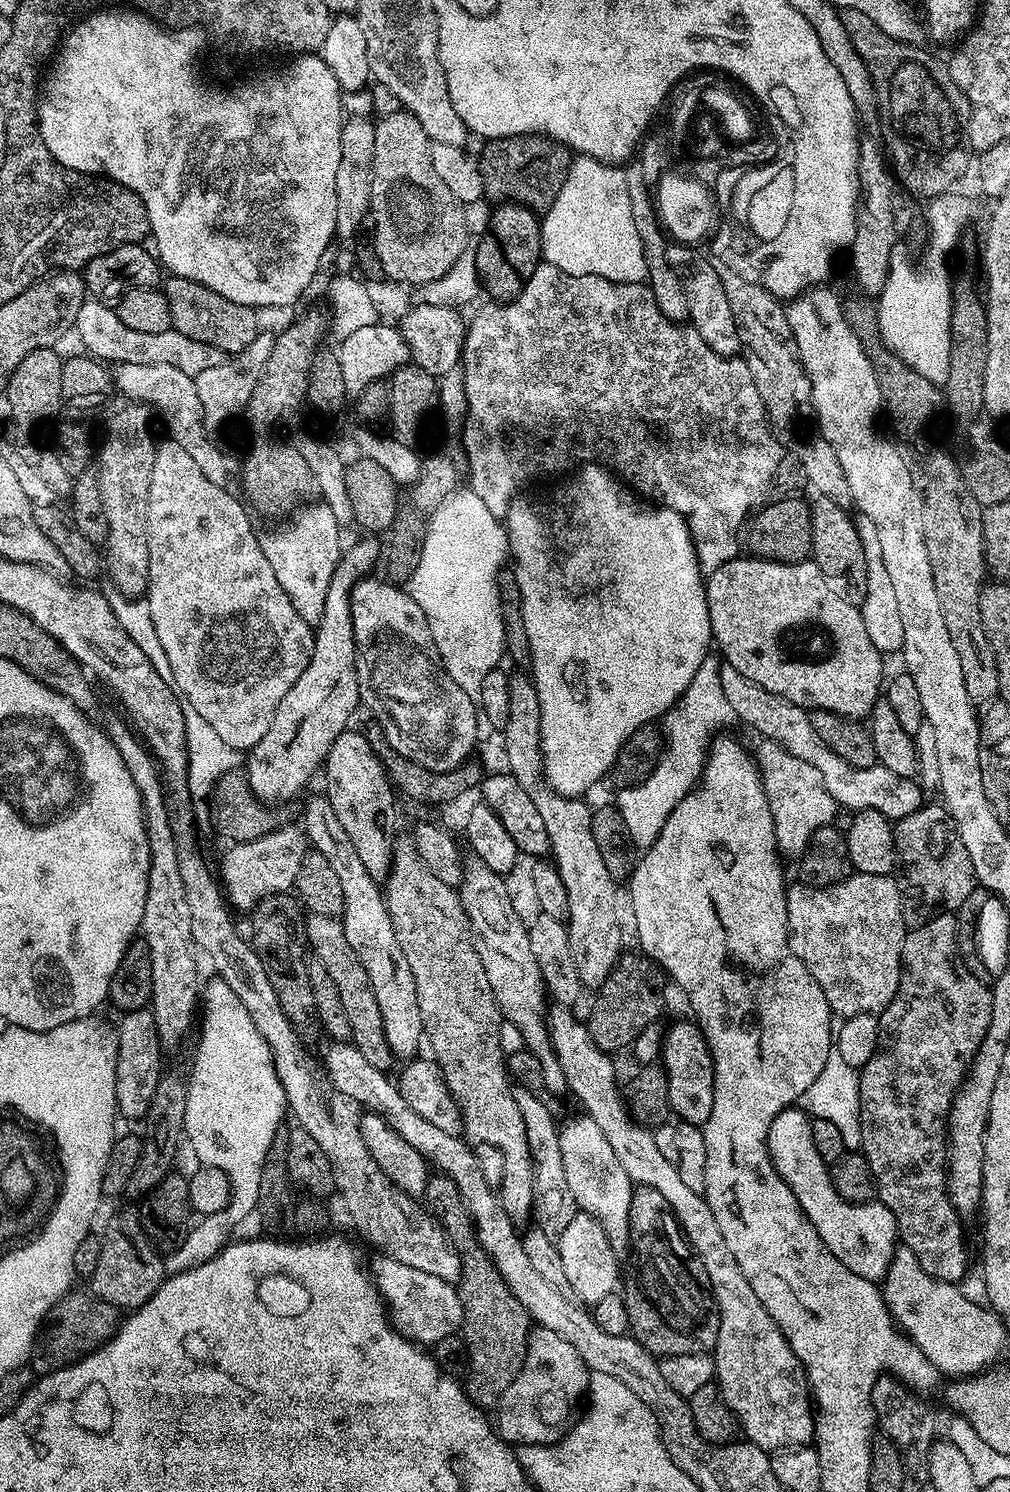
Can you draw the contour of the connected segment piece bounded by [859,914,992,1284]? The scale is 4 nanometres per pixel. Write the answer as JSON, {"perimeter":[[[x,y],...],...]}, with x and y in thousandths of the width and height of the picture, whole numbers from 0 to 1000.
{"perimeter":[[[943,613],[926,614],[924,617],[910,619],[908,622],[902,623],[896,627],[893,642],[891,643],[889,664],[885,666],[881,674],[870,679],[871,698],[867,699],[865,709],[861,709],[861,712],[857,712],[857,714],[850,716],[853,773],[861,779],[861,784],[867,790],[867,801],[870,806],[876,807],[881,811],[881,814],[885,814],[890,833],[896,836],[905,838],[909,847],[912,847],[913,851],[917,851],[917,854],[921,854],[921,857],[929,857],[938,861],[950,859],[950,857],[958,853],[958,831],[954,829],[953,822],[950,821],[953,820],[952,816],[945,811],[945,808],[939,802],[939,784],[937,782],[939,776],[939,746],[943,745],[943,737],[947,735],[947,731],[954,726],[954,723],[958,720],[958,714],[966,708],[968,701],[976,693],[976,688],[980,688],[980,672],[982,671],[981,662],[975,658],[964,655],[964,653],[960,653],[960,650],[950,643],[948,619],[948,615]]]}

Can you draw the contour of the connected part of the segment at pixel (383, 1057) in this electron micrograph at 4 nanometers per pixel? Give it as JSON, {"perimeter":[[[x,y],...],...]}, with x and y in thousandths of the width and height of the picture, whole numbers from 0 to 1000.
{"perimeter":[[[306,613],[301,618],[301,629],[305,631],[308,640],[319,647],[323,647],[323,653],[331,658],[335,663],[335,669],[339,669],[339,674],[343,676],[343,683],[349,691],[348,699],[374,717],[383,719],[390,712],[386,698],[382,698],[382,690],[378,690],[378,677],[374,677],[374,669],[370,669],[370,661],[366,661],[366,655],[358,645],[354,645],[354,639],[350,639],[350,634],[343,629],[340,619],[331,614]]]}

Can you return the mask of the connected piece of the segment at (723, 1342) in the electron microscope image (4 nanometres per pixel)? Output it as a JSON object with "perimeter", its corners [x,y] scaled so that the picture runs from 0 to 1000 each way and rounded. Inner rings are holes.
{"perimeter":[[[547,674],[541,678],[547,704],[558,716],[561,730],[574,737],[578,742],[575,743],[580,747],[592,752],[592,757],[596,757],[600,765],[604,765],[612,779],[616,779],[616,783],[624,787],[627,794],[644,795],[651,798],[659,806],[663,806],[673,825],[695,849],[699,849],[703,863],[713,879],[707,908],[708,927],[714,937],[729,948],[729,954],[733,955],[740,967],[749,968],[761,975],[781,969],[803,968],[808,962],[808,950],[796,915],[786,908],[766,883],[762,883],[754,873],[750,873],[750,867],[743,865],[743,859],[739,859],[727,840],[723,840],[723,835],[719,835],[719,830],[715,830],[715,824],[711,824],[711,819],[707,819],[707,811],[703,811],[700,804],[675,792],[675,787],[671,787],[669,782],[655,776],[646,759],[628,750],[618,737],[614,738],[615,725],[609,712],[603,706],[597,705],[586,698],[581,686],[577,683],[570,684],[569,680],[564,678],[558,674]]]}

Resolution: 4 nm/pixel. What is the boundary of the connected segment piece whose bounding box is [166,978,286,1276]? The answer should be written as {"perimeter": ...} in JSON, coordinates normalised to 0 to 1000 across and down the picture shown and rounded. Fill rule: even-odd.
{"perimeter":[[[211,656],[211,660],[200,665],[200,680],[202,684],[198,686],[198,698],[194,700],[194,711],[190,713],[190,721],[185,722],[188,735],[188,758],[184,761],[184,767],[190,769],[197,779],[204,783],[214,782],[222,785],[230,795],[230,802],[226,807],[216,814],[201,816],[193,822],[187,822],[186,828],[181,832],[169,837],[164,842],[164,853],[166,855],[174,855],[184,851],[192,851],[200,849],[200,846],[208,846],[227,833],[230,825],[250,813],[255,806],[255,795],[259,789],[259,782],[263,777],[263,772],[267,770],[271,759],[279,754],[283,748],[283,737],[277,727],[277,722],[273,720],[273,714],[265,700],[255,693],[248,680],[236,672],[236,669],[224,661],[221,657]]]}

